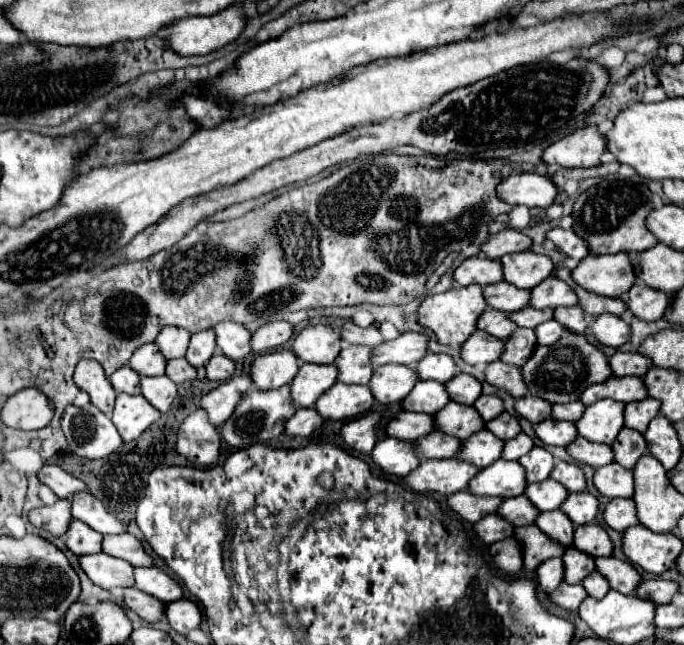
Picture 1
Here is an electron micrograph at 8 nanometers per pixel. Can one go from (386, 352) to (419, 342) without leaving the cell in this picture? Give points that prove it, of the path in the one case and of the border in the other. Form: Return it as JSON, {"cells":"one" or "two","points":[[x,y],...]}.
{"cells":"one","points":[[403,344]]}

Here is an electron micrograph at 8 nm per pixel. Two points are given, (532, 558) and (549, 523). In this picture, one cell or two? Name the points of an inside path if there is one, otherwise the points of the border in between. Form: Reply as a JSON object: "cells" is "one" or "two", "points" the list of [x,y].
{"cells":"two","points":[[534,524],[543,533],[545,533],[545,535],[548,535],[550,537],[550,540],[556,541],[557,543],[564,545],[566,548]]}

